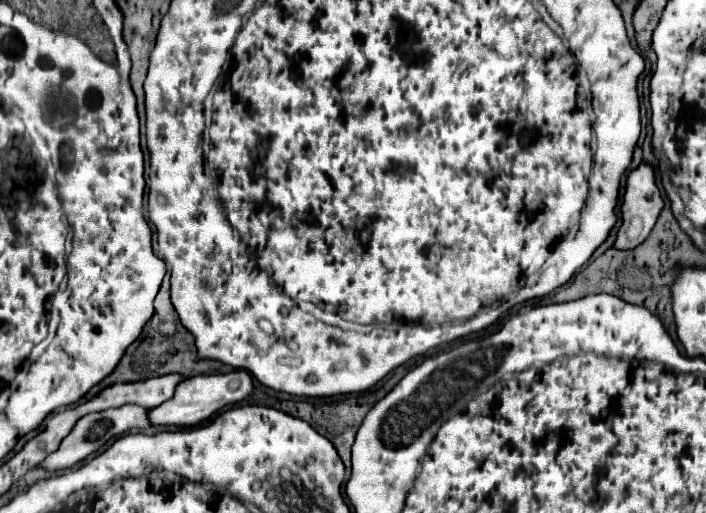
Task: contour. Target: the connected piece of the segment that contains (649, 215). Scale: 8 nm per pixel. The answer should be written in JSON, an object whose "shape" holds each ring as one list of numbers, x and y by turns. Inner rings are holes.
{"shape":[[640,164,626,178,626,190,624,190,622,206,620,206,622,226,618,230,614,248,632,250,638,244,642,244,648,238,648,234,652,232,662,206,664,206,664,202,662,202,660,190,656,188,656,182,654,182,654,170,648,164],[632,218,642,220,642,230,636,240,628,238,628,226,630,226]]}

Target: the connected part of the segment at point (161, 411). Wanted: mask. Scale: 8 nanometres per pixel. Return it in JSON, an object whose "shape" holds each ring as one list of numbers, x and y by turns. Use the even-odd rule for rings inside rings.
{"shape":[[234,370,230,374,216,374,216,376,192,376,192,378,186,378,176,388,176,394,172,400,150,410,150,420,154,426,158,424,196,426,198,422,208,420,214,412,222,410,224,406,232,406,246,400,252,392,254,392,254,380,246,370]]}

